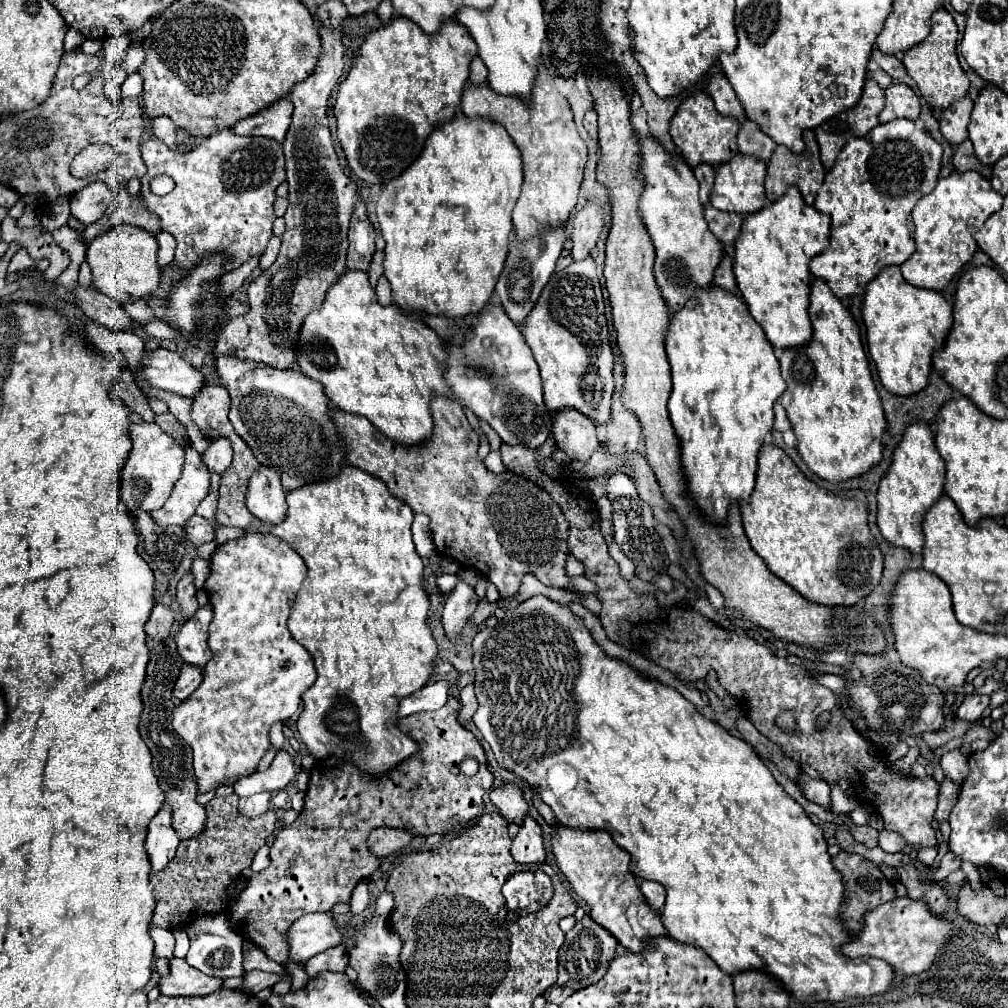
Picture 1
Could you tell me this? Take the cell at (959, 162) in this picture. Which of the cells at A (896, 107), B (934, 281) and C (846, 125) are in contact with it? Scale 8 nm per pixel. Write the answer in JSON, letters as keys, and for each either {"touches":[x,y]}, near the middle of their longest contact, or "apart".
{"A":"apart","B":{"touches":[967,170]},"C":"apart"}

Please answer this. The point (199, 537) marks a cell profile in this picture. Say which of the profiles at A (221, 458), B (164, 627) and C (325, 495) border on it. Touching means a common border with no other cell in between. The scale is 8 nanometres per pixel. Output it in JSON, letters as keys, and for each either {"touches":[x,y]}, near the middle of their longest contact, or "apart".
{"A":"apart","B":"apart","C":"apart"}

